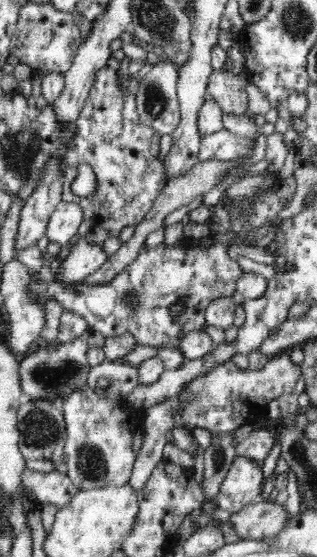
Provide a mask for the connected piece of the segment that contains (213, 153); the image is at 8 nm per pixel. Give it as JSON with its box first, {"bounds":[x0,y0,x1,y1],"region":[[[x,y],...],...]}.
{"bounds":[198,127,256,161],"region":[[[222,127],[203,136],[198,150],[198,161],[206,159],[228,160],[245,155],[256,146],[256,140],[244,138]]]}

